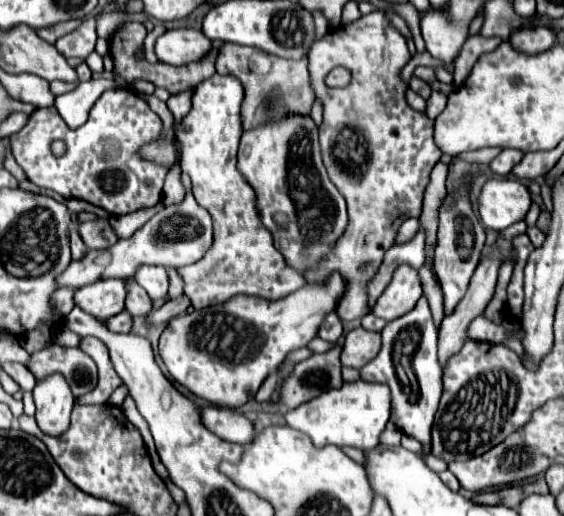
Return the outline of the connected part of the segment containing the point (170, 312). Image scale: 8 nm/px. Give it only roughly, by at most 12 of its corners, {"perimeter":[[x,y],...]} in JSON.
{"perimeter":[[185,294],[167,300],[147,318],[153,324],[169,322],[183,314],[189,306]]}

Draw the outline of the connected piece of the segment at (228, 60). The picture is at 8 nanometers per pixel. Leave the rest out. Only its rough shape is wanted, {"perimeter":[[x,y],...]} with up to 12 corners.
{"perimeter":[[223,44],[217,74],[245,90],[243,132],[311,114],[307,58]]}

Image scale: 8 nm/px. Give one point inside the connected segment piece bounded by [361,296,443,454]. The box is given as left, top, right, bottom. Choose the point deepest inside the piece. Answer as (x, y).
(407, 363)

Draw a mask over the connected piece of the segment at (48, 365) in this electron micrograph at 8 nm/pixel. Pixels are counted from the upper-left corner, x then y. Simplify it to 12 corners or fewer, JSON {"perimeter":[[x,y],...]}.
{"perimeter":[[49,344],[31,354],[37,380],[63,374],[73,396],[97,386],[97,366],[81,348]]}

